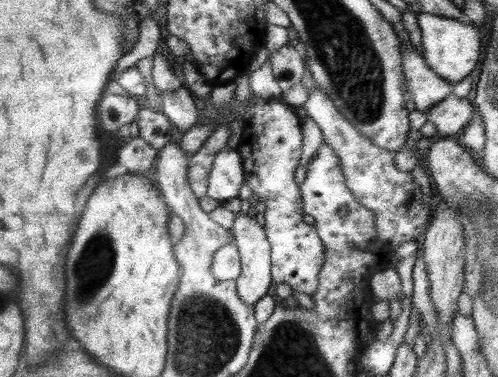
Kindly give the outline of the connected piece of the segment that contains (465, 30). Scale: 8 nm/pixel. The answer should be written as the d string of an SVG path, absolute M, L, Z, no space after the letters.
M422 11L417 13L417 22L422 33L422 51L428 67L453 84L469 77L480 60L482 40L478 27L466 23L464 19L448 18Z

